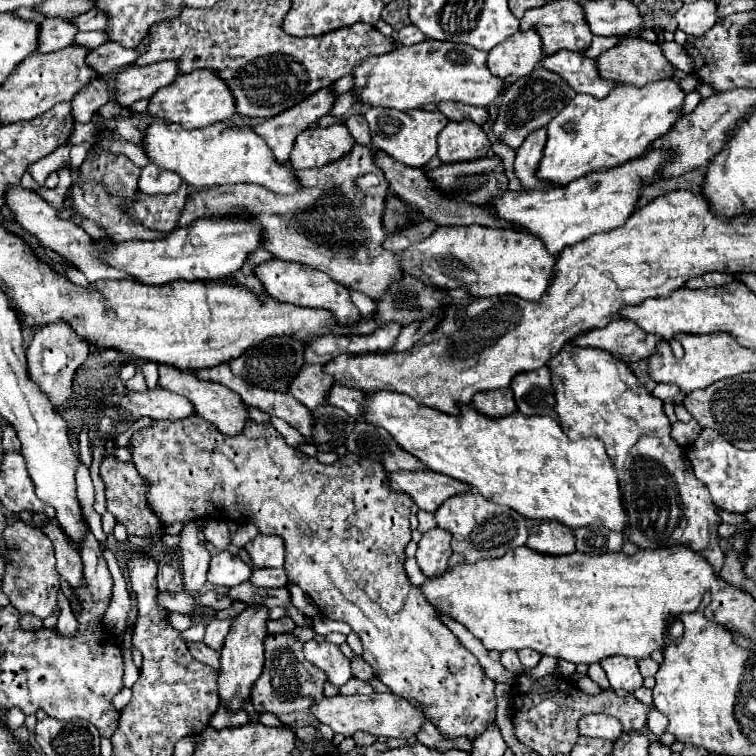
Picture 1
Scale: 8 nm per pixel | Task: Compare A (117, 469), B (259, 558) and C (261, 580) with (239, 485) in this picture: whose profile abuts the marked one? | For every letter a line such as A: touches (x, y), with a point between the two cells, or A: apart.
A: touches (146, 493)
B: touches (283, 544)
C: touches (286, 574)

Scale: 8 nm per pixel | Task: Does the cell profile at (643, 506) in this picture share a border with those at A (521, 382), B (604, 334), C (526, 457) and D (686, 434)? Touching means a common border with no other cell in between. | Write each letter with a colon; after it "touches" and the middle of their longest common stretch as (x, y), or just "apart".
A: touches (553, 391)
B: touches (602, 350)
C: touches (611, 462)
D: touches (672, 437)

